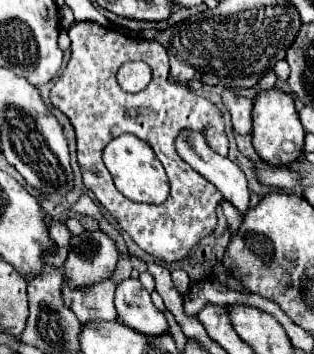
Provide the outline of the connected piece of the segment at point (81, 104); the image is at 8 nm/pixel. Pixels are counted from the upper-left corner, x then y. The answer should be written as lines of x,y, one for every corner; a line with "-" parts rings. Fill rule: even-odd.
79,22
73,26
73,30
69,30
69,38
71,38
71,60
67,64
67,68
63,70
61,78
55,82
55,86
51,88
51,102
55,108
59,108
73,124
75,134
77,134
77,158
79,158
79,166
81,166
81,174
83,174
83,182
85,186
95,194
95,198
109,210
109,214
119,222
119,226
137,242
137,246
141,250
145,250
147,254
161,258
165,262
177,262
183,260
187,256
187,252
207,234
211,234
217,226
217,206
223,200
221,192
217,188
213,188
213,184
209,180
205,180
197,170
193,170
187,162
183,162
183,158
179,158
177,150
175,150
175,140
179,136
181,130
195,130
199,134
205,136
205,142
221,156
227,156
229,152
229,140
225,134
225,122
223,122
223,114
221,110
211,102
205,100
197,94
191,94
191,90
181,84
181,82
171,82
169,80
169,58
167,50
155,40
146,40
142,38
133,38
127,36
113,28
98,25
95,22
-
131,60
143,60
145,64
151,66
153,72
153,80
151,84
137,92
137,94
129,94
125,90
119,88
117,84
117,68
123,62
131,62
-
119,134
137,134
141,140
145,140
157,154
157,158
163,162
169,182
171,182
171,192
169,192
169,200
165,200
159,206
153,204
137,204
129,198
125,198
113,184
113,178
107,170
107,166
103,164
103,148

